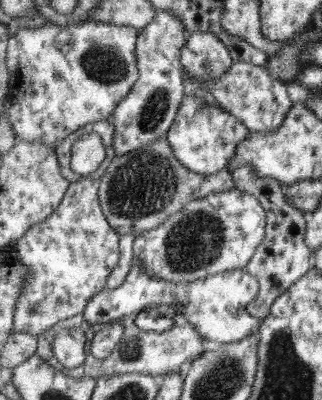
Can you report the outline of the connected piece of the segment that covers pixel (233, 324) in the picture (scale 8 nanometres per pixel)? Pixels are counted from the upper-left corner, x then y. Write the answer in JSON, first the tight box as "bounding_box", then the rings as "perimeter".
{"bounding_box":[83,255,261,343],"perimeter":[[[134,255],[125,283],[117,289],[105,287],[103,292],[88,303],[83,316],[91,324],[106,324],[147,310],[153,305],[174,306],[178,313],[189,317],[189,321],[201,331],[205,339],[215,343],[240,342],[248,335],[260,331],[261,319],[251,315],[248,310],[249,303],[257,297],[259,290],[259,281],[246,268],[210,275],[195,282],[170,282],[152,276],[144,268],[142,259]]]}

